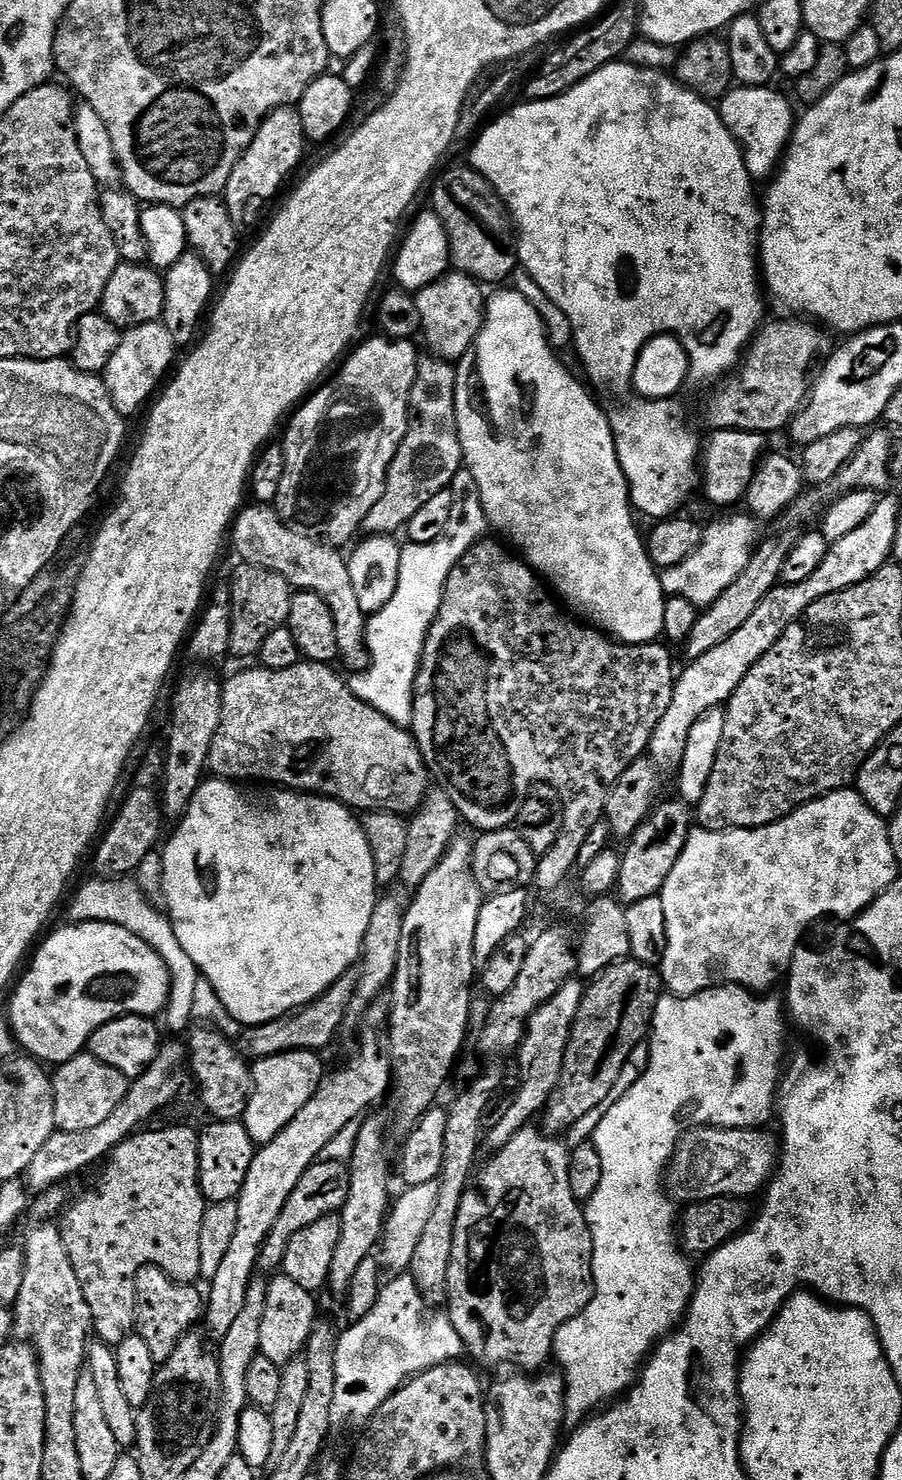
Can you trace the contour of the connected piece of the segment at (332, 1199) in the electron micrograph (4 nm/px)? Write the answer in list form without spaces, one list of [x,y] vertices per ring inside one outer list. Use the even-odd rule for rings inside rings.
[[[329,1160],[311,1164],[306,1174],[302,1174],[298,1186],[294,1186],[294,1194],[286,1198],[286,1206],[282,1206],[282,1214],[278,1214],[278,1222],[274,1222],[274,1230],[270,1230],[260,1251],[259,1267],[279,1269],[284,1262],[288,1239],[298,1234],[298,1230],[310,1226],[310,1222],[318,1222],[318,1218],[339,1213],[341,1206],[346,1202],[349,1190],[350,1174],[344,1164]]]

